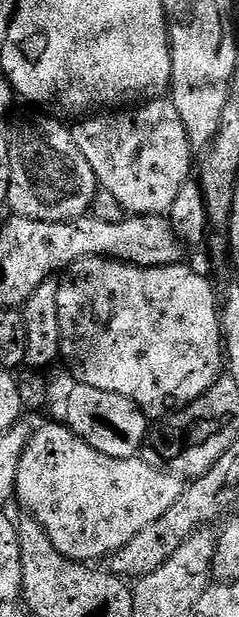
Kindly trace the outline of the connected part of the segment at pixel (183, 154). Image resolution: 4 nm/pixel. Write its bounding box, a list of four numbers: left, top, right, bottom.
[71,100,190,215]

